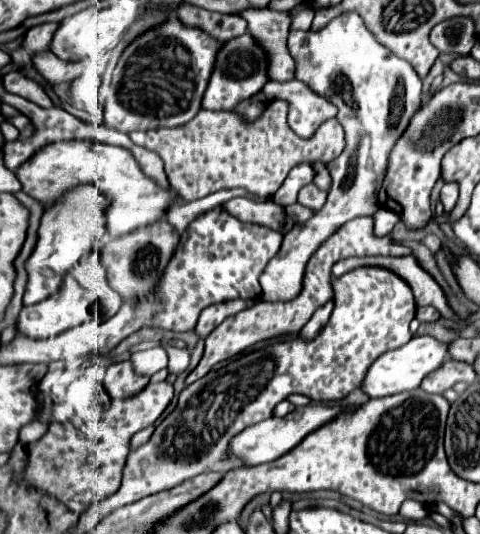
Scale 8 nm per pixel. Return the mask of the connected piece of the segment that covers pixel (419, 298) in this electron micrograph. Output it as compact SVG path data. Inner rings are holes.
M413 255L407 257L349 257L349 259L341 259L339 263L333 265L331 273L335 277L341 277L343 273L357 269L357 267L383 267L389 269L391 273L395 273L397 277L401 277L413 291L415 295L415 303L421 305L431 305L435 307L445 319L451 321L459 321L459 317L453 313L453 309L447 303L447 297L443 293L443 289L439 287L439 283L417 263L417 259Z

